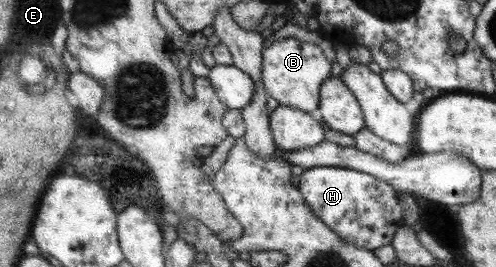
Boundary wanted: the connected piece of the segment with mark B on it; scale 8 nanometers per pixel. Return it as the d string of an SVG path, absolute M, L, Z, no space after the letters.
M294 37L280 38L261 50L260 80L266 96L272 97L277 106L295 108L300 112L316 115L320 85L328 79L330 63L314 43L300 42Z

